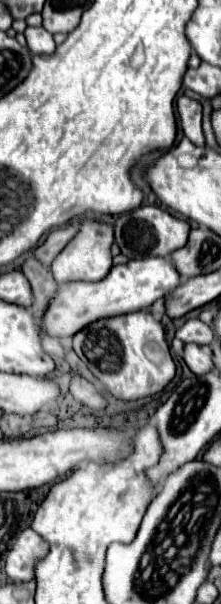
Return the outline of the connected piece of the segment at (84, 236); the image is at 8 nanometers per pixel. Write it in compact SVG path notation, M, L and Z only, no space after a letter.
M84 221L80 225L78 235L60 251L60 255L52 261L50 271L58 285L70 281L100 281L110 271L110 245L114 241L114 229L110 225L102 225L96 221Z

